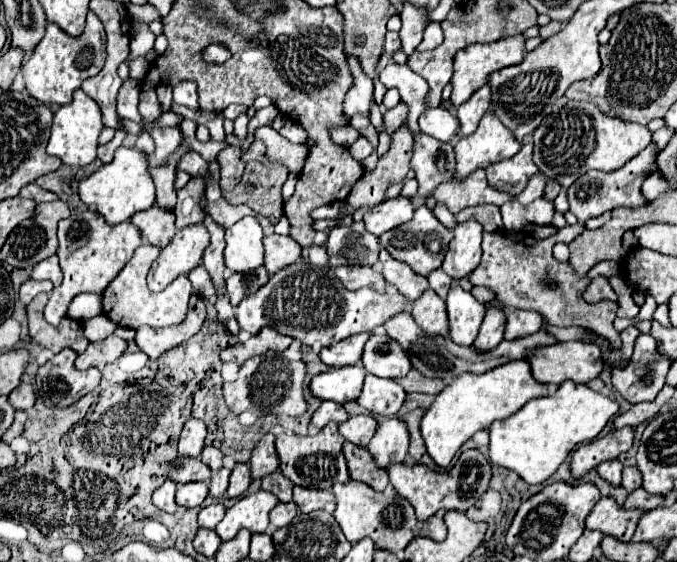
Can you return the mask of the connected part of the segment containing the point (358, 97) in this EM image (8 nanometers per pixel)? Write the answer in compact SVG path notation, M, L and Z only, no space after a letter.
M347 56L347 62L351 66L355 84L345 96L345 102L343 102L345 114L349 117L352 117L352 114L369 116L371 104L375 102L373 100L373 80L367 74L363 74L363 68L359 66L359 60L355 56Z

